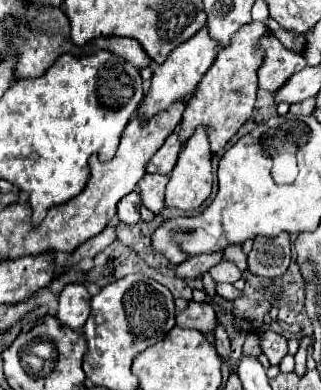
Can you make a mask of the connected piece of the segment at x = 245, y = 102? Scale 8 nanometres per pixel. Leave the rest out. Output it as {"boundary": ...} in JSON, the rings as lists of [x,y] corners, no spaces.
{"boundary":[[[249,22],[245,24],[237,34],[233,34],[231,44],[225,50],[219,50],[215,62],[205,72],[203,80],[195,88],[193,96],[187,100],[185,112],[183,112],[183,132],[181,142],[185,142],[199,124],[207,128],[211,152],[219,152],[239,130],[241,124],[245,124],[251,118],[255,100],[257,100],[257,70],[263,62],[263,50],[259,46],[261,38],[265,34],[271,34],[269,26],[263,22]]]}

